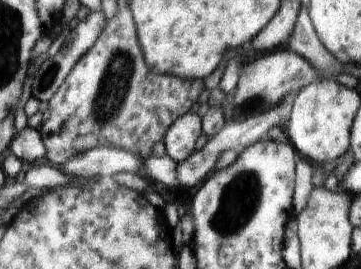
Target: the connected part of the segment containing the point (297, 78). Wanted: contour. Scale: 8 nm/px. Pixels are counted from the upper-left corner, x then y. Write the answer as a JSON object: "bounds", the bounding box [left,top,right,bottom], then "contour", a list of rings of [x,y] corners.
{"bounds":[229,48,319,122],"contour":[[[281,48],[266,52],[258,60],[252,63],[244,63],[240,67],[240,77],[235,90],[229,97],[232,109],[232,121],[242,122],[255,114],[263,114],[266,110],[274,107],[280,101],[284,101],[285,95],[293,91],[300,91],[312,80],[319,79],[315,67],[301,55],[290,49]]]}

